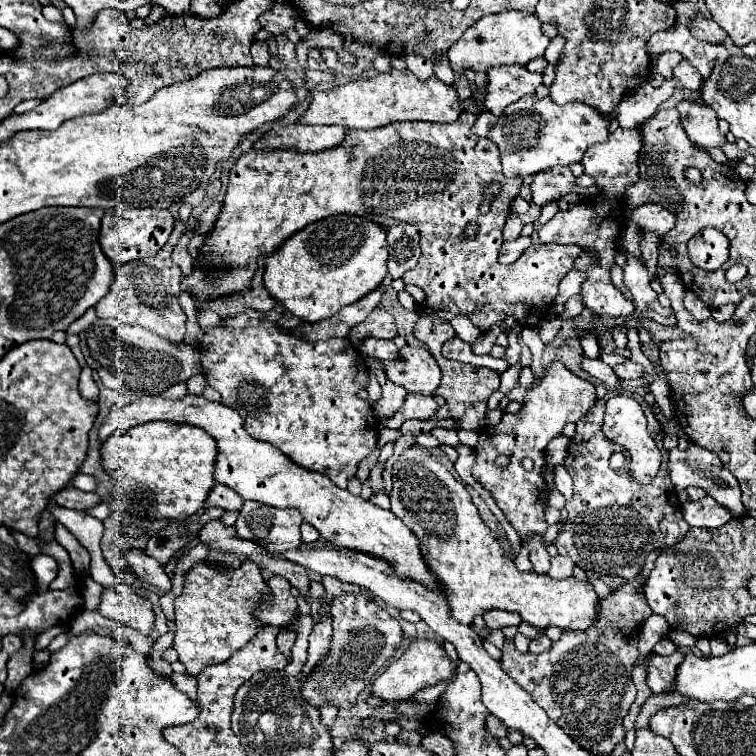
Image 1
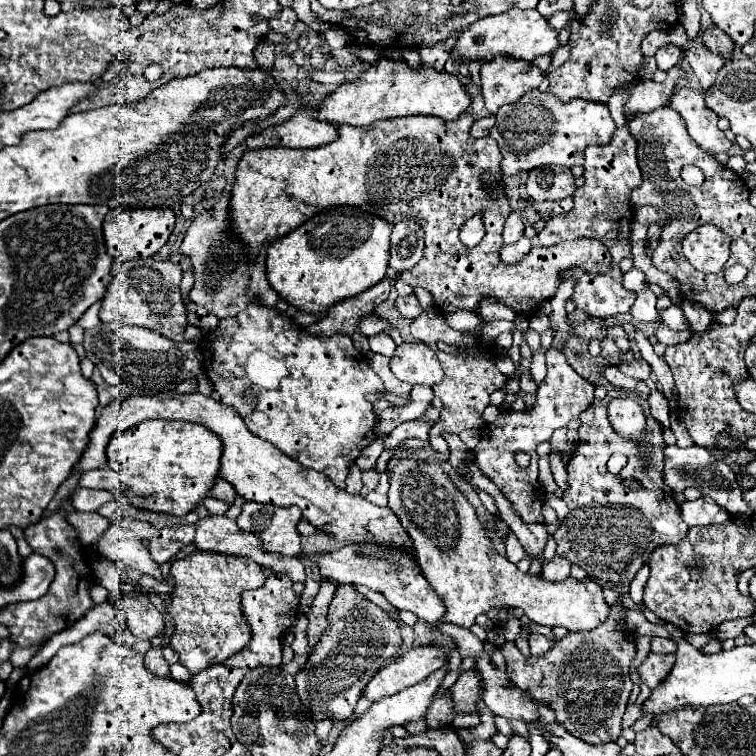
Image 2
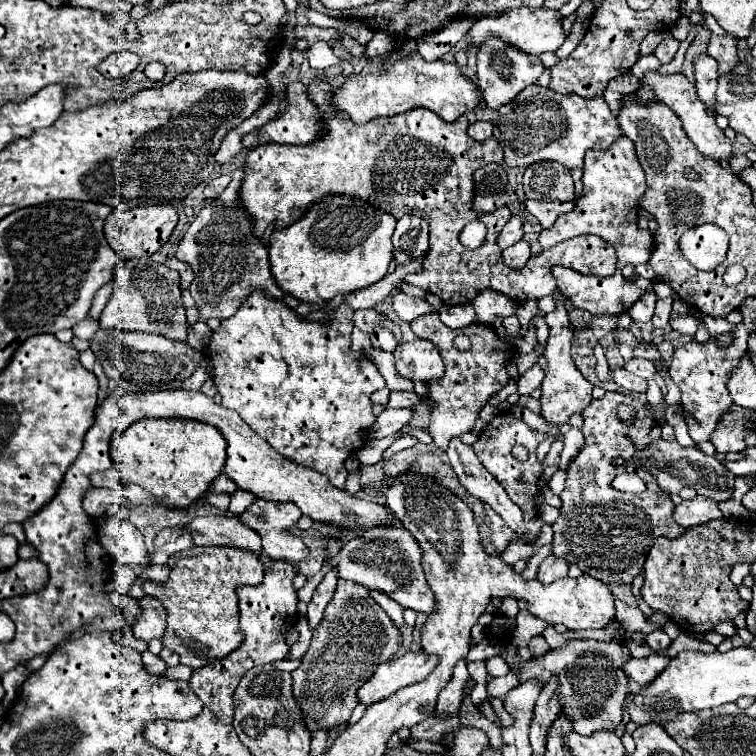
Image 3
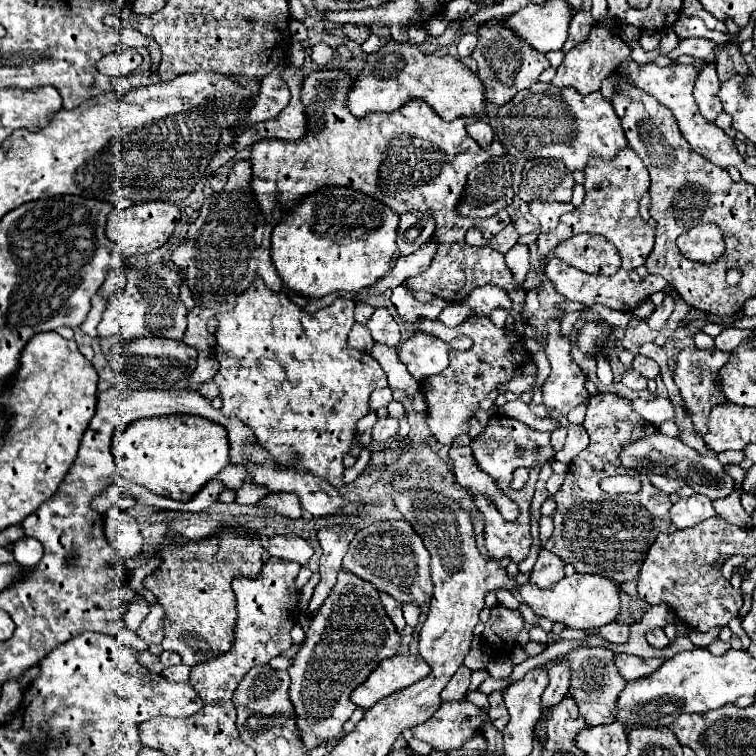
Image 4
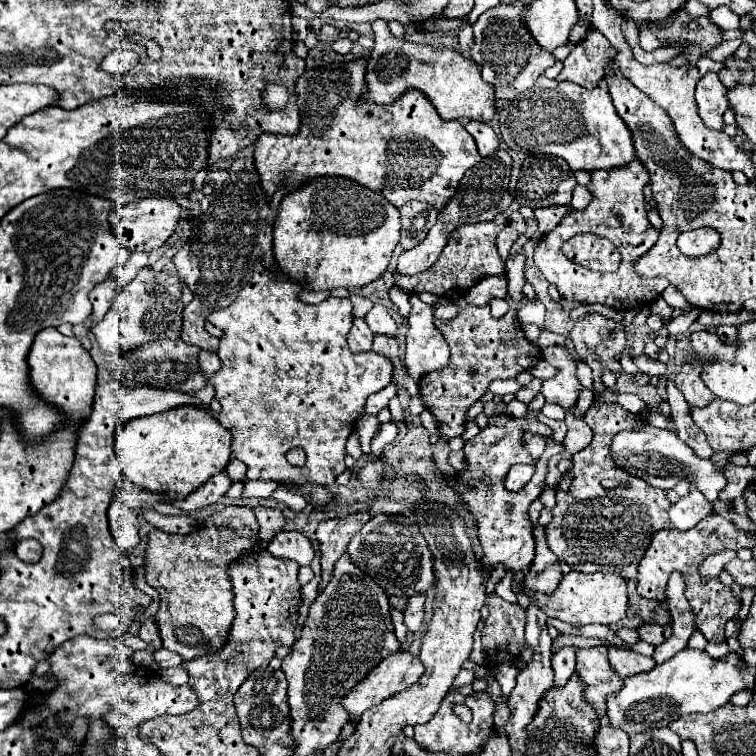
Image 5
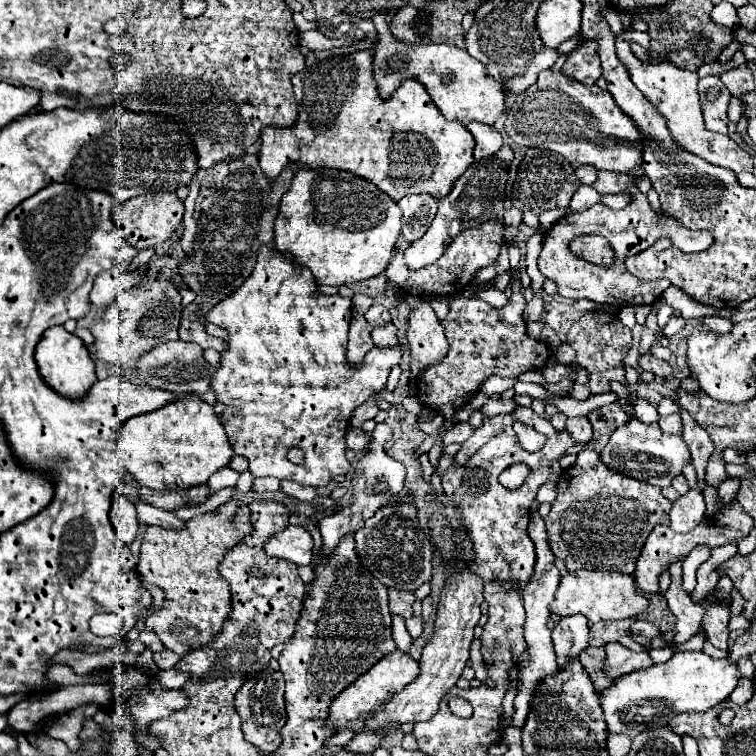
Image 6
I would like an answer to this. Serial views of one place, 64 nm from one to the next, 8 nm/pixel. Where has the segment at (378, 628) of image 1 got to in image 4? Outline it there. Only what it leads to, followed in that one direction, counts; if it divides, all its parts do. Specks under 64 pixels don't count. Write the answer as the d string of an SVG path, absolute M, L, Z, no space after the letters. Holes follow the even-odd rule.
M340 570L332 596L328 596L324 608L312 618L306 642L288 670L292 678L290 700L294 702L308 750L322 740L332 742L342 734L342 724L356 710L356 704L350 700L352 690L358 688L384 658L396 656L398 650L400 634L380 604L378 590L358 576Z

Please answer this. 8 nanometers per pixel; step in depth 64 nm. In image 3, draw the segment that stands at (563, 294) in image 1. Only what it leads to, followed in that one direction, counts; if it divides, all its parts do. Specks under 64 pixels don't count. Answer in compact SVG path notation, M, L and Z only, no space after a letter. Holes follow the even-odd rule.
M560 294L560 300L556 302L556 308L554 312L546 314L546 322L550 326L550 336L548 336L548 346L544 350L544 356L546 356L548 362L548 369L546 375L541 384L541 408L542 416L550 422L550 424L566 424L570 420L570 416L582 412L590 400L592 400L592 384L576 370L572 358L570 358L570 342L574 338L574 330L570 326L570 320L568 320L568 312L566 312L566 306L564 306L564 300L566 296ZM504 412L504 414L498 414L480 434L478 442L472 446L478 460L482 462L482 466L498 480L498 484L502 488L506 488L506 494L510 496L512 502L516 502L520 506L520 510L524 512L524 520L532 520L538 516L538 506L534 506L534 496L540 494L538 490L538 478L540 478L540 472L542 472L542 466L538 466L538 460L536 460L536 446L542 442L542 438L548 438L547 434L540 434L538 430L530 428L526 422L514 418L510 412ZM516 444L522 444L528 448L530 452L530 458L526 462L518 462L514 456L512 456L512 448Z

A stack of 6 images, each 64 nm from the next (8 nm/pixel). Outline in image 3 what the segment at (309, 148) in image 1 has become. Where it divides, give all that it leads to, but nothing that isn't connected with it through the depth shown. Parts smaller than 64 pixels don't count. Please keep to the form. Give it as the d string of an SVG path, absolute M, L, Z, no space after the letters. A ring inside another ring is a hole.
M288 84L290 106L284 116L268 122L266 126L246 134L242 138L244 148L256 148L260 144L312 144L322 138L324 124L320 112L304 90L304 84Z

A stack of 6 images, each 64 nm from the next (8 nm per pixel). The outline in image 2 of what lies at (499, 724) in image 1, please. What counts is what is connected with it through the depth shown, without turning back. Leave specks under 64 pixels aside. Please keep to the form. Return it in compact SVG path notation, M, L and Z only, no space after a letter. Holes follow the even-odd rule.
M481 684L480 698L478 699L478 702L476 702L476 706L479 712L482 714L480 717L481 723L478 726L471 728L470 731L467 731L467 729L457 731L458 738L460 738L464 749L468 748L470 740L488 740L498 732L494 724L493 713L484 704L482 698L483 691L484 689L482 688Z

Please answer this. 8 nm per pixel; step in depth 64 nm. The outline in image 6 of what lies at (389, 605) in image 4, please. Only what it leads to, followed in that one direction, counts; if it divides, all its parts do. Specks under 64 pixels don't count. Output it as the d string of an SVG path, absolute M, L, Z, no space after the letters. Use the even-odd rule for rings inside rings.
M393 616L392 619L392 638L397 649L406 652L410 648L410 644L412 644L412 638L410 638L410 634L406 630L405 619L402 616Z

